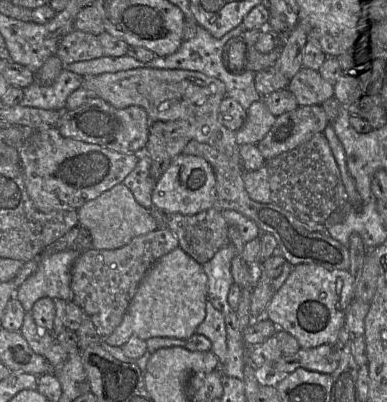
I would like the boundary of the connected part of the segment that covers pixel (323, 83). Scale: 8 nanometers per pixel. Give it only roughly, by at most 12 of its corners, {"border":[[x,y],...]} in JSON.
{"border":[[304,66],[289,80],[298,105],[321,105],[334,85]]}

